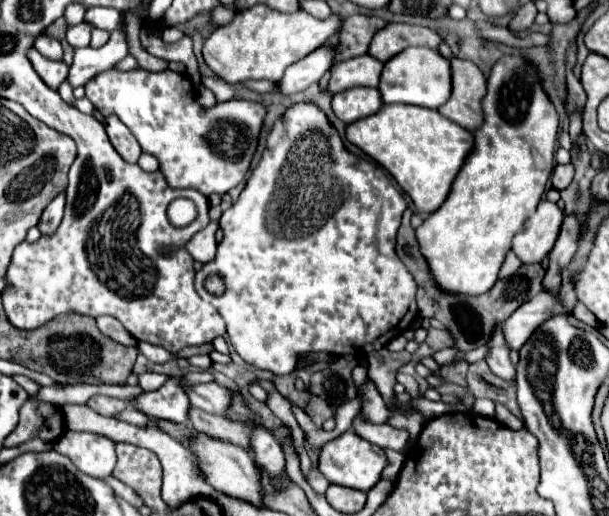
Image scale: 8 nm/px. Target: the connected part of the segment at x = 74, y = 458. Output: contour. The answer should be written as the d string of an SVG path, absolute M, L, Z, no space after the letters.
M65 432L53 444L53 450L65 454L81 472L107 478L115 468L115 442L89 432Z

